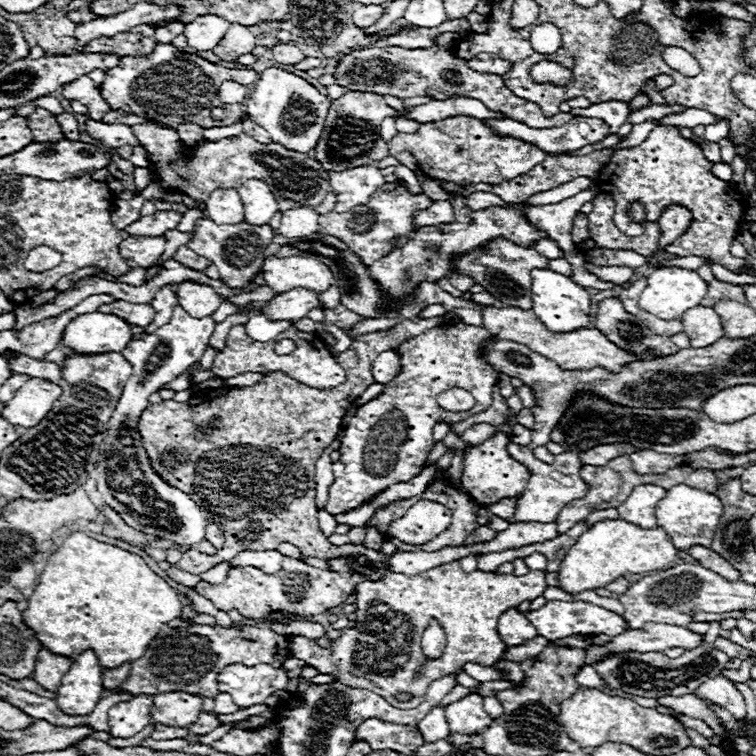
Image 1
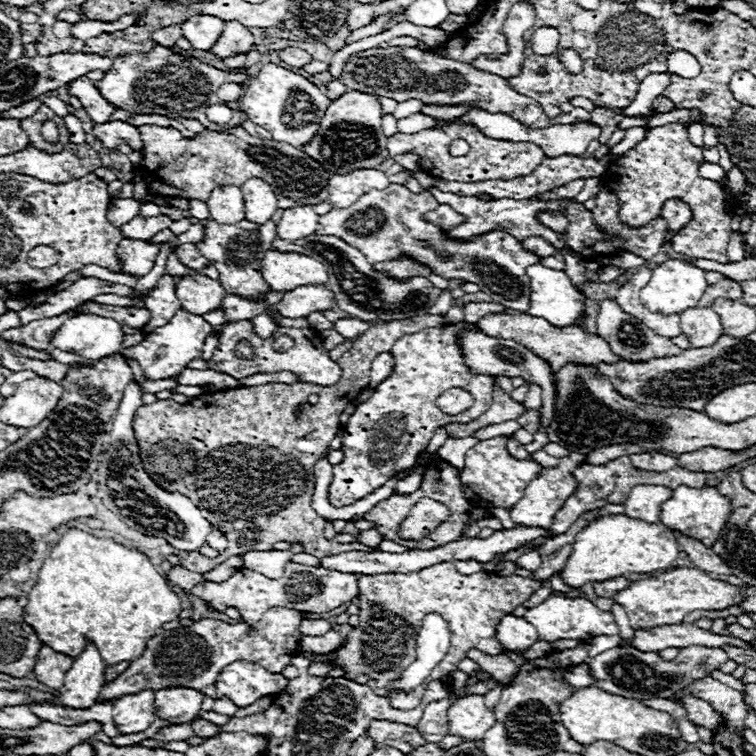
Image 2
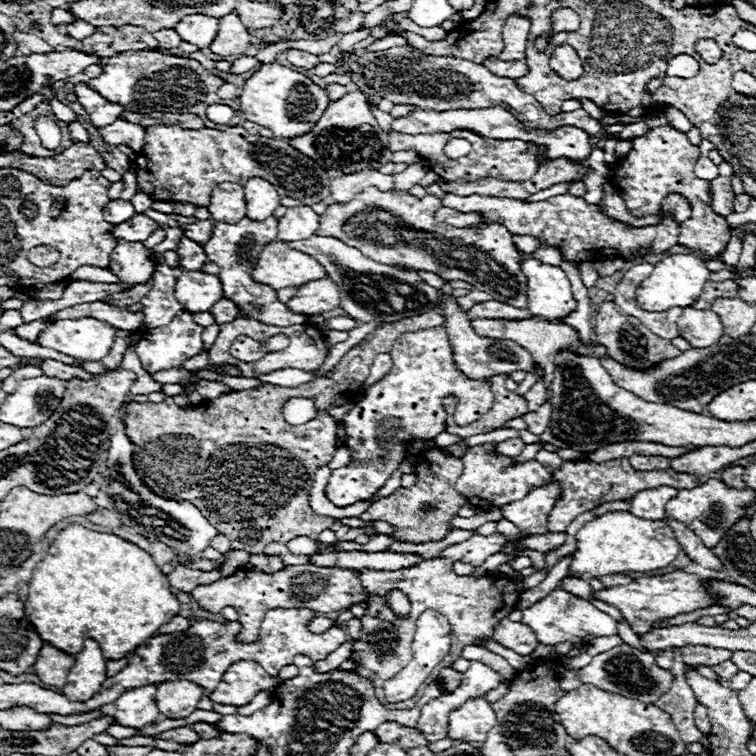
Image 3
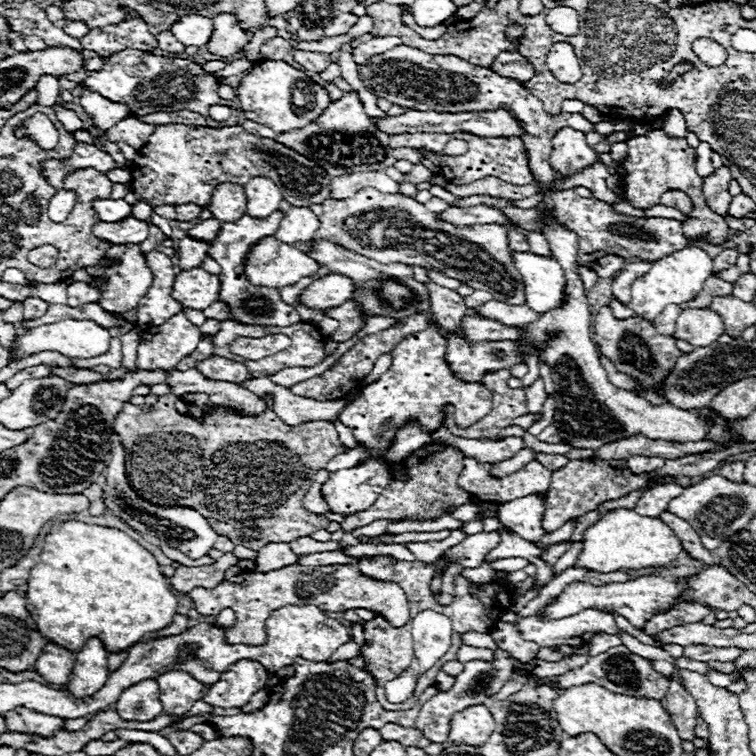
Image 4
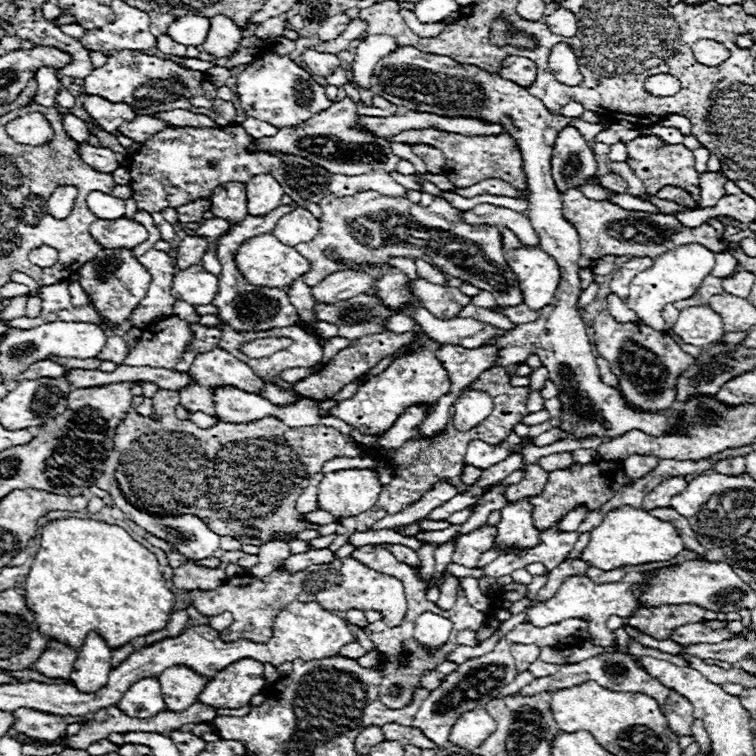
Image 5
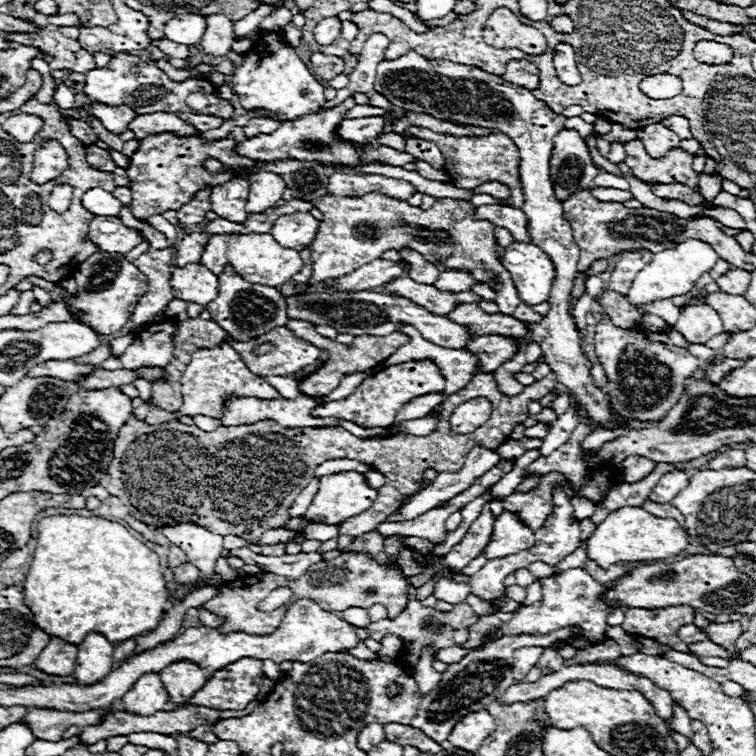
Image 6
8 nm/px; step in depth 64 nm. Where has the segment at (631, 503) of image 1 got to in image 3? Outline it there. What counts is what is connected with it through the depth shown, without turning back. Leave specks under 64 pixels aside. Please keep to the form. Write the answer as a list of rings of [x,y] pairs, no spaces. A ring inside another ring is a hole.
[[[658,486],[652,490],[640,490],[632,496],[630,512],[638,518],[646,520],[662,520],[664,518],[664,506],[668,500],[672,500],[678,494],[672,486]]]

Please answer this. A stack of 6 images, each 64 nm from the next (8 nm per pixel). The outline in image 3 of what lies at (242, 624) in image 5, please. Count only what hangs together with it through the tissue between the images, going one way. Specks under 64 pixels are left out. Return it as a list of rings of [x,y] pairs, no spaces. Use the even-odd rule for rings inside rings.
[[[312,564],[284,566],[274,574],[238,570],[236,574],[214,584],[198,586],[190,594],[200,608],[208,612],[220,612],[224,606],[232,606],[240,616],[238,622],[242,624],[242,636],[236,636],[236,640],[244,644],[254,642],[254,636],[260,634],[260,622],[272,608],[314,608],[318,614],[324,614],[346,610],[368,600],[368,592],[360,582],[360,572],[350,568],[318,568]],[[390,590],[388,596],[386,596],[386,600],[388,600],[388,606],[394,610],[394,614],[396,614],[398,618],[406,618],[406,616],[410,614],[410,602],[408,602],[408,598],[404,596],[404,592],[400,592],[400,590]]]

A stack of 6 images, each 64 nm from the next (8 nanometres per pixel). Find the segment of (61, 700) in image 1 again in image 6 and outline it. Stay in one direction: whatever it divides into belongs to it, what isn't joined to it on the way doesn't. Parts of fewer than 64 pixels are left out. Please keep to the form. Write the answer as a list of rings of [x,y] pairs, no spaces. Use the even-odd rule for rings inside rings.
[[[90,632],[82,644],[78,644],[78,658],[74,668],[74,678],[78,684],[90,686],[100,682],[112,670],[114,644],[100,632]]]

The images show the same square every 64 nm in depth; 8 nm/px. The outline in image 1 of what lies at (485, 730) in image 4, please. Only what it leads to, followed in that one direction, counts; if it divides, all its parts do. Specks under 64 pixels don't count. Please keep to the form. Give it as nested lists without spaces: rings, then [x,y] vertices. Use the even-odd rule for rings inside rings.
[[[468,694],[462,700],[456,700],[446,706],[446,720],[450,732],[458,734],[476,734],[486,730],[492,724],[490,714],[482,706],[482,696]]]

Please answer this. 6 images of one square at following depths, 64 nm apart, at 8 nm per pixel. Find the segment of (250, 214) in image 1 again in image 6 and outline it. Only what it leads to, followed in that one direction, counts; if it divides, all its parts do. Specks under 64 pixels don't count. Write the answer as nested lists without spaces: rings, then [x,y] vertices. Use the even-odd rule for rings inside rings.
[[[256,172],[248,176],[250,180],[250,196],[246,202],[246,210],[250,214],[258,214],[266,208],[272,208],[280,198],[286,188],[286,182],[282,176],[274,172]]]

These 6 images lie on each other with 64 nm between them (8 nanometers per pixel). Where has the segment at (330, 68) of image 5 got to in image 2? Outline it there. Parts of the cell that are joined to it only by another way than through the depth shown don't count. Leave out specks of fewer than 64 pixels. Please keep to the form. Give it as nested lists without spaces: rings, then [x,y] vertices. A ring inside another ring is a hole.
[[[296,46],[282,48],[278,54],[280,54],[280,58],[282,58],[286,64],[296,66],[296,68],[302,68],[302,66],[306,66],[308,62],[312,62],[312,56],[310,56],[306,50],[296,48]]]

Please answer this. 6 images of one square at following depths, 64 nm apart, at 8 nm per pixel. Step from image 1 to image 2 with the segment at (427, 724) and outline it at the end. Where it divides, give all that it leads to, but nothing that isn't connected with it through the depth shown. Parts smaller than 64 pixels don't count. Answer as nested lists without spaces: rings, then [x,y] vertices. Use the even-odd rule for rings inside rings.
[[[446,696],[442,700],[430,702],[422,714],[422,720],[418,722],[418,730],[428,742],[440,742],[448,734],[448,718],[446,712],[448,708],[458,700],[458,696]]]

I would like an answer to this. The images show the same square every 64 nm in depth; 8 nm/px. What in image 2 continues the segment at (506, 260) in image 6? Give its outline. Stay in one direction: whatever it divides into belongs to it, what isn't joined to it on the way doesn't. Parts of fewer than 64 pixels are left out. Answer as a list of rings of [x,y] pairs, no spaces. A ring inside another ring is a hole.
[[[538,262],[526,268],[526,276],[530,278],[528,314],[544,318],[554,326],[572,326],[584,312],[584,300],[564,270],[552,270]]]

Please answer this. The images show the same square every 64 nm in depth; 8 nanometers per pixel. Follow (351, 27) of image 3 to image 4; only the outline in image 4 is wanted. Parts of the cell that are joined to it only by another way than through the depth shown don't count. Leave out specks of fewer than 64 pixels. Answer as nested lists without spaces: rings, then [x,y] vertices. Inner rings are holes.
[[[340,14],[336,18],[332,18],[326,26],[324,26],[324,36],[338,36],[338,34],[346,34],[350,30],[350,26],[354,26],[358,20],[358,16],[354,14]]]

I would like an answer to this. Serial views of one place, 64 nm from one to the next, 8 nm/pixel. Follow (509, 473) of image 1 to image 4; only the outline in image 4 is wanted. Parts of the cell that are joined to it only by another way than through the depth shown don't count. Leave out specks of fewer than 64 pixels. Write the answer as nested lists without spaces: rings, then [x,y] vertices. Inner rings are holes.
[[[470,458],[464,460],[464,466],[466,466],[466,470],[460,474],[458,485],[461,488],[466,488],[466,492],[472,494],[474,502],[498,502],[498,504],[502,504],[502,502],[510,502],[510,500],[516,500],[522,496],[542,494],[550,486],[550,476],[552,476],[552,472],[546,470],[542,464],[538,464],[536,460],[532,460],[522,470],[518,470],[516,474],[506,476],[506,478],[492,478],[490,476],[490,464],[478,464],[476,460],[470,460]]]

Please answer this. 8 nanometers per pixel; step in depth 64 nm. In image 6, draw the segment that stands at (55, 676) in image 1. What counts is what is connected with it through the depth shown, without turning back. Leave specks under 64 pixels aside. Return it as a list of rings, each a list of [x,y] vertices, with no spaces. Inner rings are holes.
[[[56,636],[50,638],[48,646],[40,652],[36,658],[34,666],[46,674],[54,676],[68,676],[74,672],[74,662],[76,662],[76,644],[68,644]]]

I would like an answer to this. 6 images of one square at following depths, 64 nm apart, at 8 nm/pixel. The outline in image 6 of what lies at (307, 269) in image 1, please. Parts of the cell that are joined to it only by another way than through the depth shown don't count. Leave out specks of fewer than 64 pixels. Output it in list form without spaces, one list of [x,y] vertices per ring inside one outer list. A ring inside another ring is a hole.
[[[214,234],[202,252],[200,264],[210,268],[216,276],[224,270],[224,266],[232,266],[246,282],[262,286],[282,286],[304,266],[298,250],[282,248],[270,234]]]

